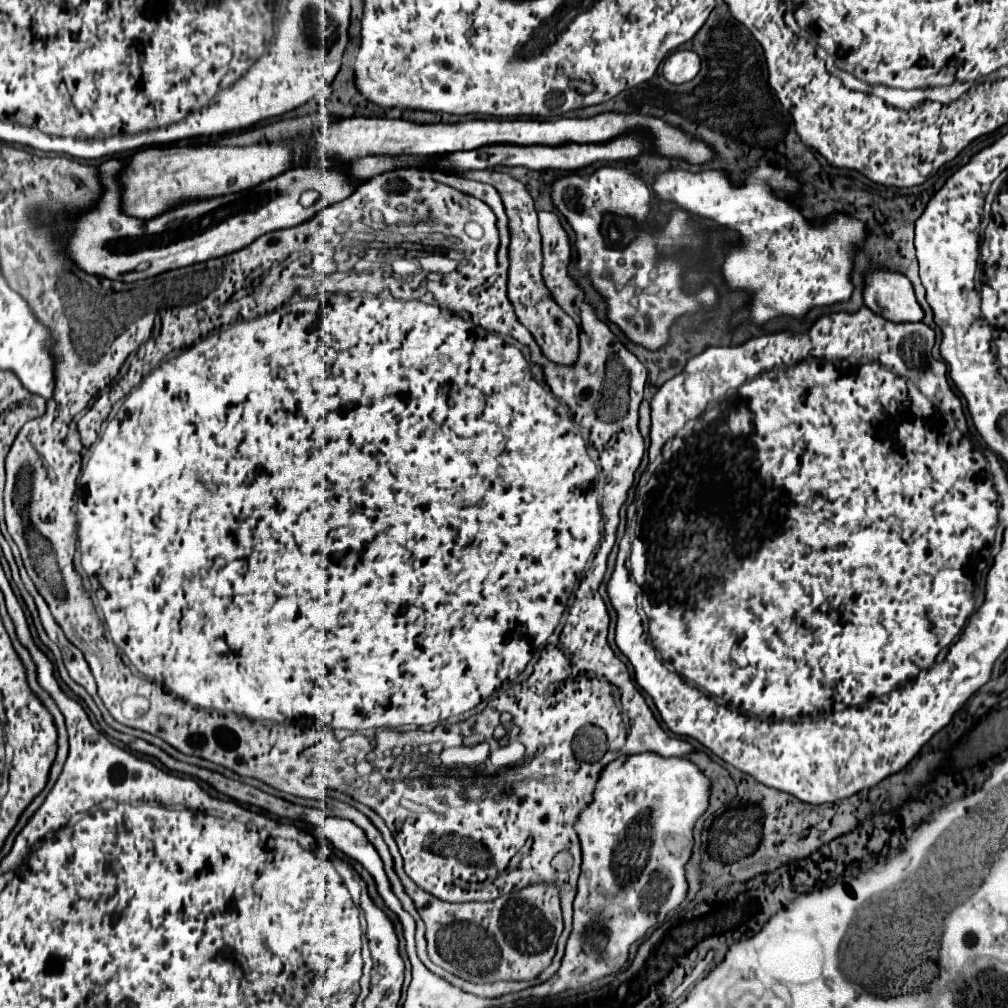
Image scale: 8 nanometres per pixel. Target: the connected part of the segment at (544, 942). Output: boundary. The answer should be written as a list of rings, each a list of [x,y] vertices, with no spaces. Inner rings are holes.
[[[390,838],[386,844],[394,858],[394,870],[426,924],[428,956],[434,964],[474,984],[500,980],[534,980],[542,970],[550,966],[556,954],[556,942],[562,932],[560,898],[554,886],[536,884],[506,894],[494,902],[452,904],[430,896],[422,888],[416,888],[412,878],[402,868],[402,856],[398,852],[396,840]]]

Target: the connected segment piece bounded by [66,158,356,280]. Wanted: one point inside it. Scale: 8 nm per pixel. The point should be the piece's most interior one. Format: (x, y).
(107, 242)

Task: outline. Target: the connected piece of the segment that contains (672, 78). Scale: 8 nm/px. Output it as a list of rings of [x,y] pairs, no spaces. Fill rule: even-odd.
[[[676,50],[664,60],[664,78],[672,84],[690,82],[700,70],[700,58],[692,50]]]

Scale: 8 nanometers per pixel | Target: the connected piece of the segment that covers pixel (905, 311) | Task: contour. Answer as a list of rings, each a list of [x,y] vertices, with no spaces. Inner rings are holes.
[[[870,272],[866,276],[864,302],[874,314],[890,322],[922,322],[924,318],[910,280],[898,272]]]

